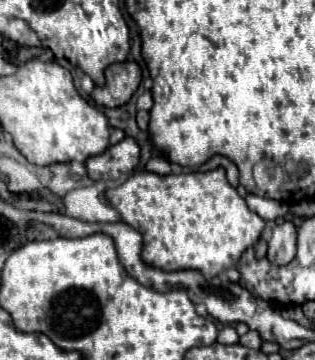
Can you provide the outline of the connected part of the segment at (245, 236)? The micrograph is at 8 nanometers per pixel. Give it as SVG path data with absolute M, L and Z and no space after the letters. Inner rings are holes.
M209 170L209 172L181 172L181 174L155 174L155 172L135 172L125 182L107 188L105 198L109 206L113 206L125 224L135 228L143 236L141 260L147 266L161 270L199 270L205 276L217 276L227 268L233 268L241 254L253 246L263 228L265 220L251 212L245 200L237 194L237 190L227 182L225 170Z

